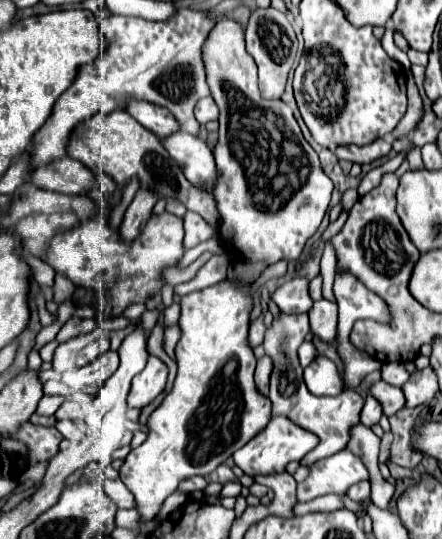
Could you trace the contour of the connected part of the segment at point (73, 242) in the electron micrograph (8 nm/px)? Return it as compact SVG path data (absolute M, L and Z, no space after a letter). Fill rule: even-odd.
M163 212L159 216L151 216L147 226L143 228L141 236L131 244L123 244L119 240L117 230L109 228L107 218L95 218L95 220L83 222L77 228L71 228L69 232L57 234L53 238L53 242L49 244L45 262L49 266L53 266L55 272L63 272L75 286L95 288L99 292L99 296L109 294L111 296L111 306L113 306L111 314L119 316L131 302L145 302L149 294L159 292L159 286L161 286L159 274L161 274L161 270L165 266L173 266L181 256L183 256L183 220L177 218L171 212Z

